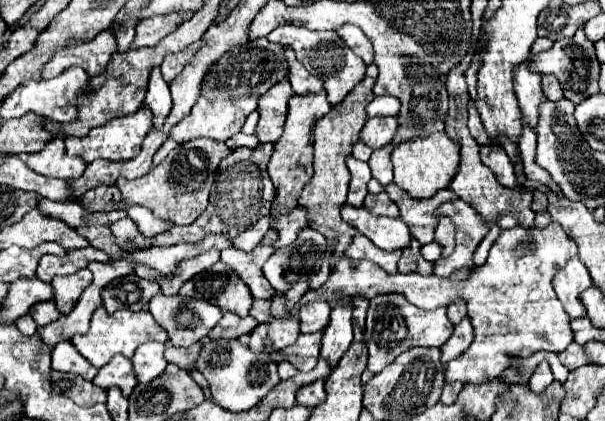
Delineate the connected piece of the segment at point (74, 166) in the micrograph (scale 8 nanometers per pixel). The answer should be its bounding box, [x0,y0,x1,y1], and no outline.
[20,134,86,180]

